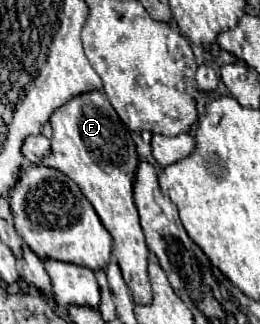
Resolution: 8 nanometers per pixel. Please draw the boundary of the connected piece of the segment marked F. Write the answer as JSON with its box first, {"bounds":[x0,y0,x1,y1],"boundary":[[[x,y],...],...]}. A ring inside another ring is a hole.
{"bounds":[40,90,152,304],"boundary":[[[88,90],[68,100],[64,106],[52,112],[50,126],[54,130],[52,150],[40,160],[40,164],[64,172],[80,186],[82,194],[90,200],[114,240],[112,256],[116,258],[134,300],[148,304],[152,300],[152,288],[146,272],[148,248],[138,222],[138,212],[132,202],[132,182],[138,154],[128,130],[120,122],[116,110],[110,106],[102,90]]]}

